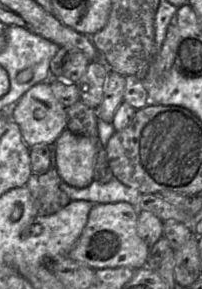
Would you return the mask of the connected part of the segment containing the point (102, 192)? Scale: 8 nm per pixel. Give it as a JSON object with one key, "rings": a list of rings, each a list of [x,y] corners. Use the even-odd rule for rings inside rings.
{"rings":[[[115,177],[108,183],[100,183],[94,179],[85,188],[76,188],[62,181],[60,187],[71,201],[86,200],[94,204],[128,202],[135,205],[142,196],[137,189],[123,184]]]}

